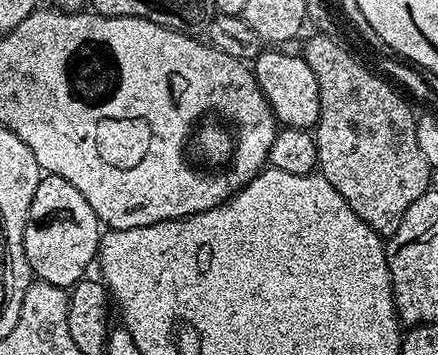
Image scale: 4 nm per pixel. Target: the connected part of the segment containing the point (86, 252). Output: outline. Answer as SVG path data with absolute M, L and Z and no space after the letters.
M51 175L41 176L38 183L38 191L34 191L34 203L30 203L30 211L26 219L26 231L24 232L24 250L28 265L32 269L32 276L37 281L54 283L54 287L62 287L70 290L80 280L86 277L88 268L93 268L100 251L100 239L102 226L100 220L94 215L90 203L82 199L82 194L72 184L66 183L66 179Z

